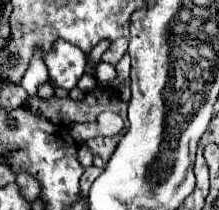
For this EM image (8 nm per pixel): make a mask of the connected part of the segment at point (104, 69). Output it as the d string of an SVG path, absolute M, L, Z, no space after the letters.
M100 62L98 68L96 68L96 80L98 82L108 82L116 76L116 70L114 70L114 64L108 64L108 62Z

